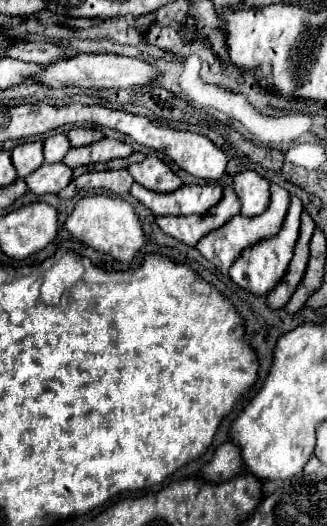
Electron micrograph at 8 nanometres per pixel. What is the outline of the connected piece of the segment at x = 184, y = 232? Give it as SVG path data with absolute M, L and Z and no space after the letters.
M228 185L222 201L216 207L212 207L208 213L188 215L188 217L168 215L168 217L158 217L156 223L170 237L174 237L174 239L178 239L190 247L196 247L196 243L202 237L220 229L224 223L228 223L238 213L240 213L240 199L238 199L236 191Z

